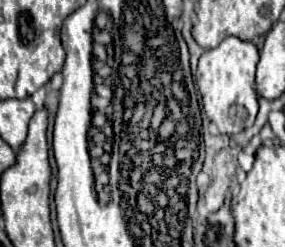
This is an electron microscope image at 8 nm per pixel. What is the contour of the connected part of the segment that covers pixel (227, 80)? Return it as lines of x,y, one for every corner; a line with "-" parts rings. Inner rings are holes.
225,37
217,47
205,51
197,67
197,87
205,99
205,115
225,135
241,133
255,123
259,111
259,97
255,91
257,47
237,37

